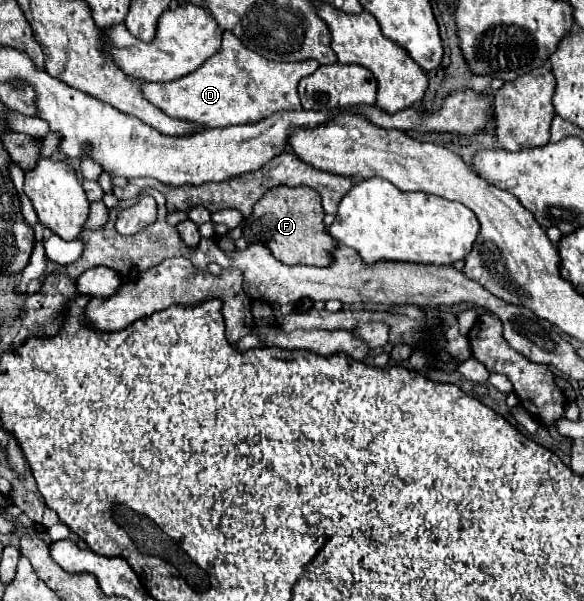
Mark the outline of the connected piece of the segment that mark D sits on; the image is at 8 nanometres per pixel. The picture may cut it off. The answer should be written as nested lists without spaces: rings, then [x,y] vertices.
[[[225,31],[221,49],[213,57],[209,57],[199,69],[195,69],[187,77],[181,77],[181,79],[169,81],[169,83],[145,83],[143,93],[153,105],[157,105],[161,111],[165,111],[169,117],[175,117],[175,119],[201,123],[203,127],[245,125],[245,123],[261,121],[277,111],[301,111],[303,107],[301,107],[301,101],[297,95],[297,83],[301,77],[311,75],[317,67],[319,67],[319,63],[315,63],[315,59],[295,61],[295,63],[265,59],[259,53],[247,49],[231,31]]]

